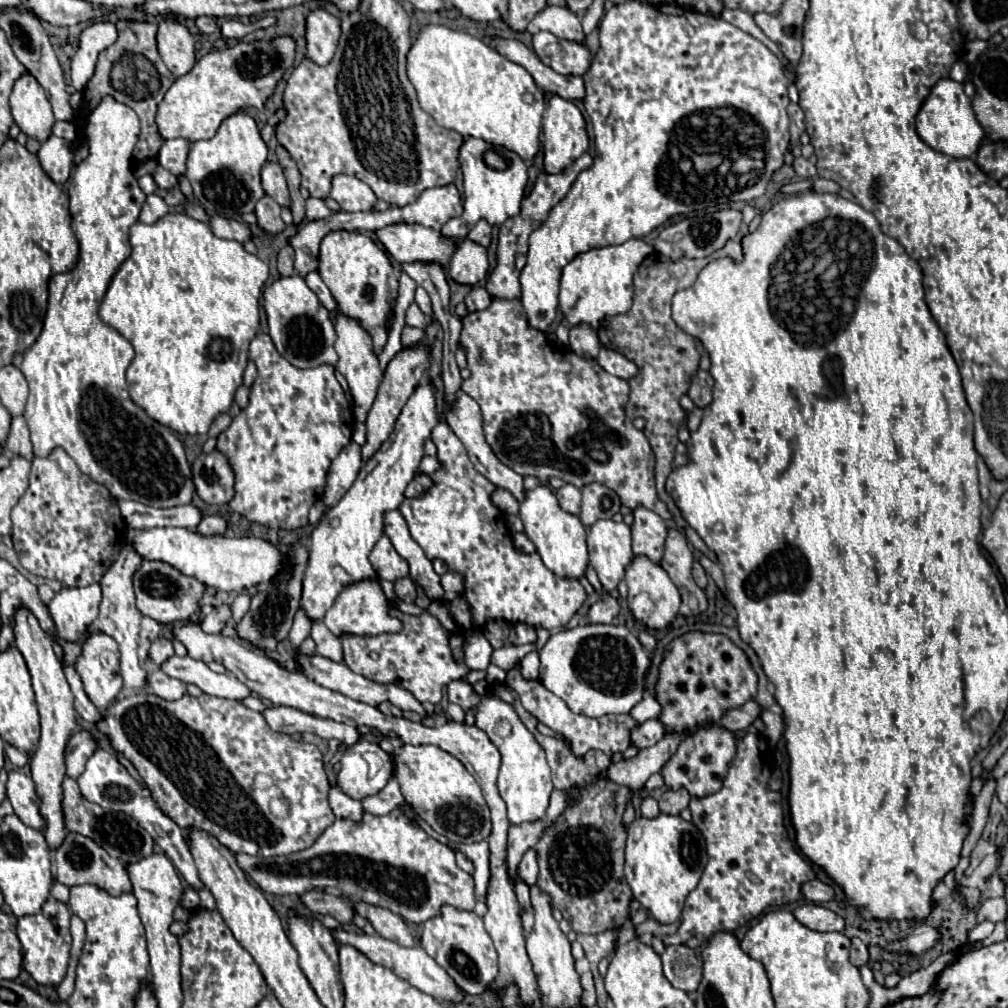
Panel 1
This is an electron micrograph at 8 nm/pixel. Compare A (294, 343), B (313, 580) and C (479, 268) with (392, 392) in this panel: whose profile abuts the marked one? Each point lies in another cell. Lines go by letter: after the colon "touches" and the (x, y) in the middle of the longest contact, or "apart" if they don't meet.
A: apart
B: touches (395, 422)
C: apart

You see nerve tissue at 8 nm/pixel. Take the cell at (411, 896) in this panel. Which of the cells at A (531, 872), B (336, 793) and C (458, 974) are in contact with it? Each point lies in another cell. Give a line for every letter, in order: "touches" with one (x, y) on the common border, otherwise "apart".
A: apart
B: touches (351, 819)
C: touches (440, 912)

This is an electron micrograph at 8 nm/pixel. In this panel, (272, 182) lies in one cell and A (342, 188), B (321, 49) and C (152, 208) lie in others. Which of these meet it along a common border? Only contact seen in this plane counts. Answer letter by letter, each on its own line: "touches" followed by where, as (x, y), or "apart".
A: apart
B: apart
C: apart

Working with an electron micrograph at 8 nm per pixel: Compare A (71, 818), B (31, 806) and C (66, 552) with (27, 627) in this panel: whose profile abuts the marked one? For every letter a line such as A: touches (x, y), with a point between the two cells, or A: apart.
A: touches (61, 805)
B: touches (38, 800)
C: apart

